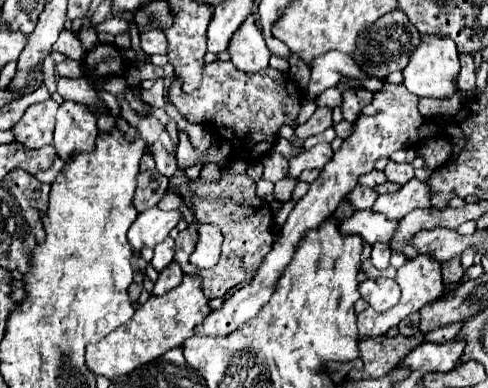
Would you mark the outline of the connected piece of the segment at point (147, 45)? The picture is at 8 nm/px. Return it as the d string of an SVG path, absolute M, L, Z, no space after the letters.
M162 30L140 32L140 46L148 56L150 54L166 54L166 50L168 50L168 44L166 44Z

